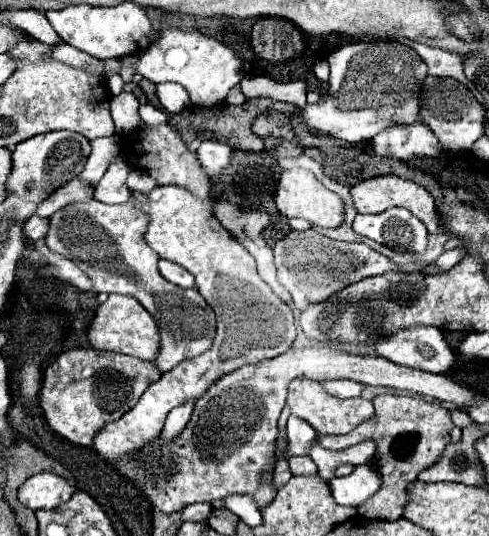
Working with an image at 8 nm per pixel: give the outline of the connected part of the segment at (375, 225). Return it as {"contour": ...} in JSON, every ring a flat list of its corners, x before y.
{"contour":[[390,208,380,214,356,214,354,232,372,238,394,252,422,254,428,246,428,232,424,224,404,208]]}

